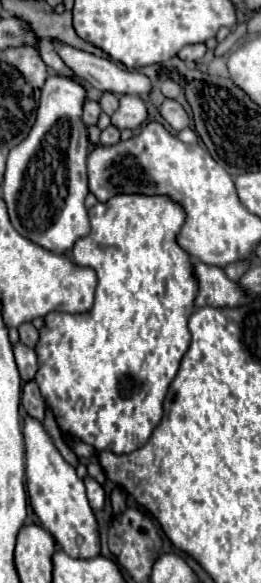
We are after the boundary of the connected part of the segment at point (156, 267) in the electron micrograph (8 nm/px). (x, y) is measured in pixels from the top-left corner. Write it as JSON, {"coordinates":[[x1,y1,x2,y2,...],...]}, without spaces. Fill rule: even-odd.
{"coordinates":[[121,194,111,198,111,202,105,204,97,204,89,210,89,222,91,222,91,232,83,238,79,238,73,246,73,262,77,266,83,268,91,268,97,274,97,290,95,290,95,304,89,312,85,314,69,314,69,312,49,312,43,320,45,326,39,330,39,342,35,346,37,358,39,358,39,370,35,374,35,382,45,398,45,402,51,406,55,422,59,424,59,430,63,436,71,436,73,442,85,442,91,444,93,448,103,448,103,450,111,450,113,454,131,454,133,450,141,448,147,444,153,428,159,424,161,416,163,416,163,400,167,394,169,384,173,382,177,370,179,370,179,362,183,358,183,354,187,352,187,346,191,342,191,334,187,330,187,318,193,314,195,310,195,278,191,278,191,258,189,254,183,254,181,246,175,242,175,234,179,234,181,226,183,226,183,208,175,206,175,202,171,202,169,198,163,196,155,196,155,198,147,198,147,196,129,196,129,194]]}

